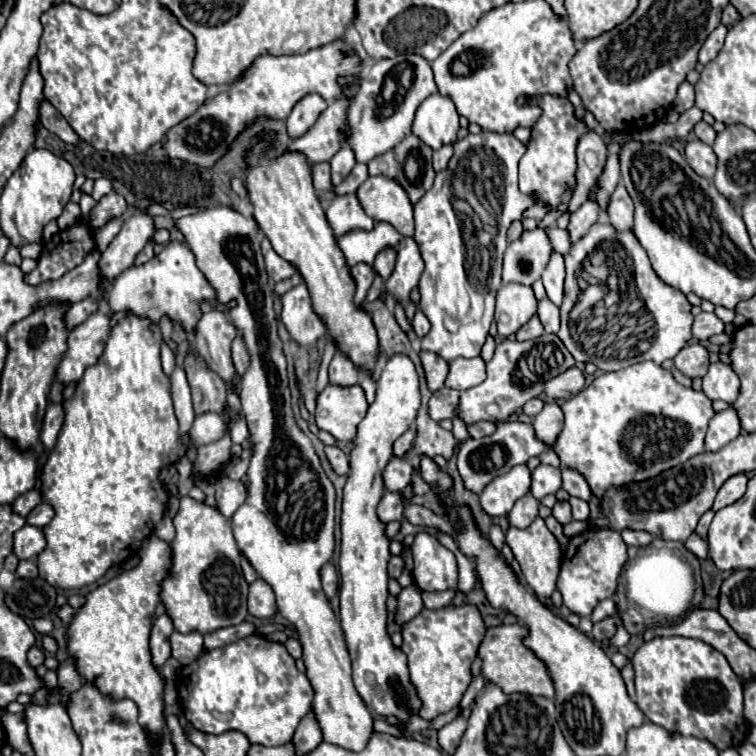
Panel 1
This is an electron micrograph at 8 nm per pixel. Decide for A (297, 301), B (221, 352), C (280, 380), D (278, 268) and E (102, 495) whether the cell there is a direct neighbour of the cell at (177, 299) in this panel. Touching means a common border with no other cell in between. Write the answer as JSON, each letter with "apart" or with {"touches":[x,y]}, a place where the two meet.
{"A":"apart","B":{"touches":[202,313]},"C":{"touches":[208,279]},"D":"apart","E":{"touches":[140,316]}}

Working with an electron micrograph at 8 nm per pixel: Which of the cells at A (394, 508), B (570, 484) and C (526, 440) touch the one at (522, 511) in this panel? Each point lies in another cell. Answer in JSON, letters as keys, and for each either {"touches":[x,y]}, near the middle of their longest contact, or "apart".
{"A":"apart","B":"apart","C":"apart"}

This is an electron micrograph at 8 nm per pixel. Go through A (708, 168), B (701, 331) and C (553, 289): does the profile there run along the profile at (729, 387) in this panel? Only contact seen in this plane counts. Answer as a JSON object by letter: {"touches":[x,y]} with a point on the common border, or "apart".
{"A":"apart","B":"apart","C":"apart"}

